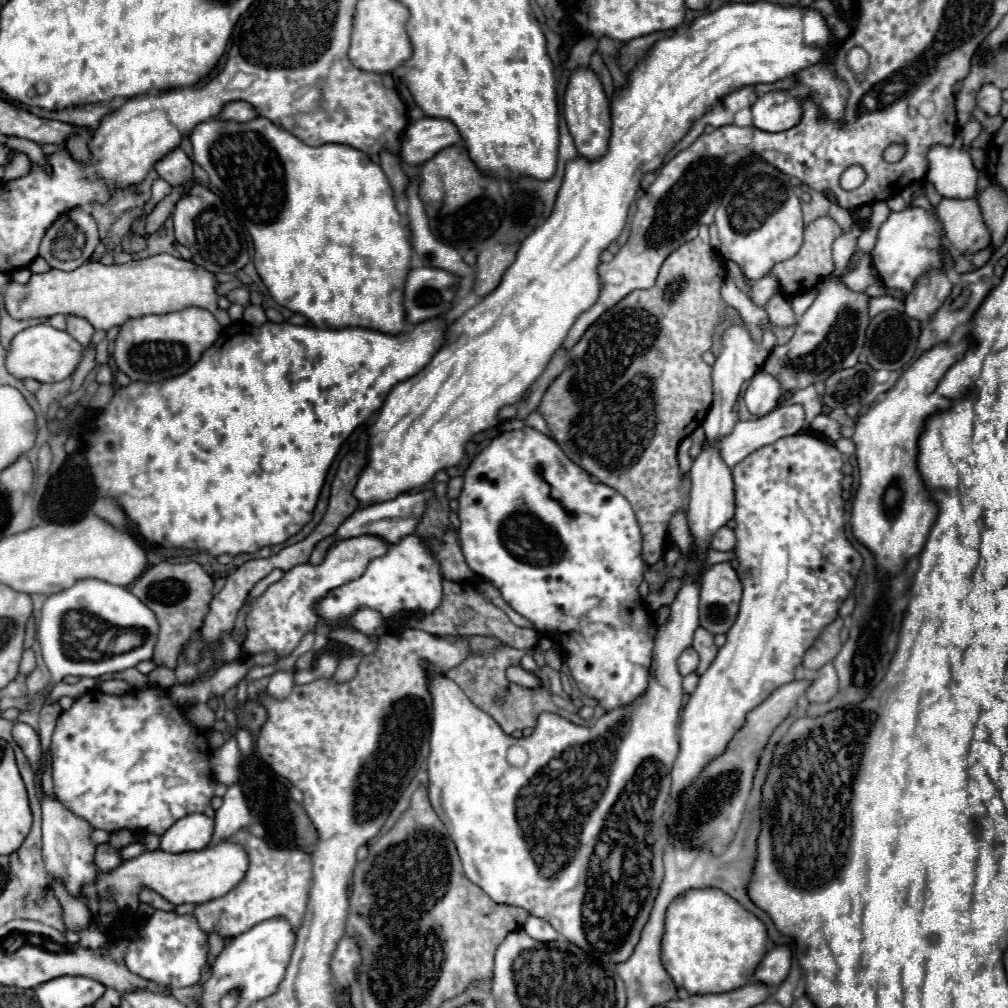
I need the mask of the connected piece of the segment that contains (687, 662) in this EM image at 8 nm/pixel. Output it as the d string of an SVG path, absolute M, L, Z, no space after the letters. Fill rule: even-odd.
M688 647L678 657L678 669L680 669L682 675L688 675L688 673L694 673L696 667L698 667L698 653L692 647Z

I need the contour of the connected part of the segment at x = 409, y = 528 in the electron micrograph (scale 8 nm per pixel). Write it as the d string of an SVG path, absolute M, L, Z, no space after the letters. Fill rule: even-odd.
M424 491L416 495L398 495L396 499L358 509L336 529L334 535L338 537L338 541L358 537L358 535L378 535L388 543L398 543L402 537L414 533L416 521L420 521L420 513L424 513L424 501L428 501L428 493L432 491Z

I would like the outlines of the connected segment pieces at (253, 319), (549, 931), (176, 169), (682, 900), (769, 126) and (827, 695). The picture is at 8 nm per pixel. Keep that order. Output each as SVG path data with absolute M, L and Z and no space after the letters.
M250 305L250 307L246 307L246 309L244 309L244 321L246 321L246 323L250 323L250 325L254 325L254 327L260 327L260 325L264 325L268 319L266 319L266 315L264 315L264 309L262 309L262 307Z
M528 917L528 921L524 923L524 931L536 939L536 941L542 941L542 943L548 943L548 941L554 941L558 939L558 931L546 921L546 919L540 919L540 917Z
M178 147L172 153L168 153L164 159L160 159L154 169L162 179L166 179L172 187L184 187L188 181L192 181L192 159Z
M690 889L676 897L668 911L666 911L666 931L662 937L662 963L674 983L678 987L684 987L688 993L726 993L734 991L752 979L756 965L762 961L766 953L768 943L768 931L766 925L746 911L738 901L734 901L730 895L726 895L720 889Z
M768 91L752 105L752 115L762 131L786 131L800 123L802 103L788 91Z
M828 663L816 673L814 683L806 691L806 699L812 701L812 703L826 703L836 695L836 689L838 689L836 669L834 669L832 663Z

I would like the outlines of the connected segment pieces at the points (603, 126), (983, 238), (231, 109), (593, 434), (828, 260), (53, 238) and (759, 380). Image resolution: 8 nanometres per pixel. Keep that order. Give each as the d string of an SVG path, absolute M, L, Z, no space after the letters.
M576 69L570 77L566 95L564 95L564 117L570 129L570 135L574 137L574 145L578 149L578 155L596 161L606 155L608 151L608 139L610 139L610 105L604 95L600 79L590 69Z
M942 199L936 215L944 227L946 241L962 255L972 255L990 245L990 233L976 199Z
M232 101L232 103L228 103L228 105L222 109L220 119L250 121L250 119L254 119L256 115L258 115L258 113L256 113L256 109L254 109L250 103L246 103L246 101Z
M702 225L696 239L668 255L652 289L632 291L608 309L598 323L588 327L582 339L570 349L572 363L566 365L566 371L554 379L542 397L542 415L562 451L596 481L616 489L630 501L642 529L642 557L648 565L654 565L664 551L670 517L676 511L686 511L688 475L680 475L676 451L680 441L702 425L712 405L712 367L702 361L702 353L712 347L714 327L724 319L726 303L720 295L722 281L722 257L710 247L708 227Z
M820 217L816 219L814 223L810 223L806 229L804 229L804 243L800 247L800 251L784 261L784 263L778 263L770 275L774 275L780 283L780 289L788 295L788 297L794 297L798 293L804 293L808 289L812 289L820 277L828 277L832 271L834 271L834 261L832 261L832 243L836 237L842 235L842 229L830 219L830 217Z
M74 207L66 213L62 213L46 231L42 243L40 243L40 251L38 255L44 257L50 267L54 269L62 269L62 271L74 271L76 267L80 267L84 261L88 261L94 253L94 249L98 247L100 237L98 237L98 229L96 229L96 221L92 219L92 215L82 209L82 207Z
M762 369L750 379L750 385L742 393L748 411L756 417L770 413L778 405L780 395L782 395L780 381Z

